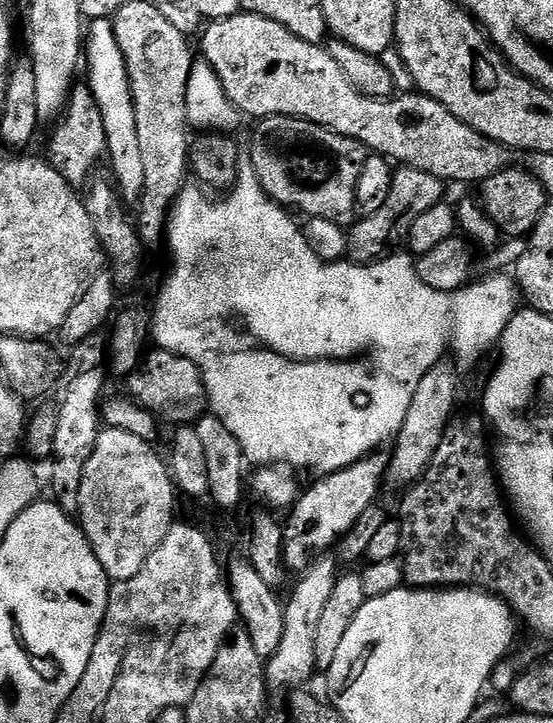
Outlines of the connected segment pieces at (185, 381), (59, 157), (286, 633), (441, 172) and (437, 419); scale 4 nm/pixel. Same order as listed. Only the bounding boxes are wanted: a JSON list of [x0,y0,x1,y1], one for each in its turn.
[[127,350,206,426],[47,86,107,186],[264,555,338,693],[199,12,509,186],[387,362,456,490]]

